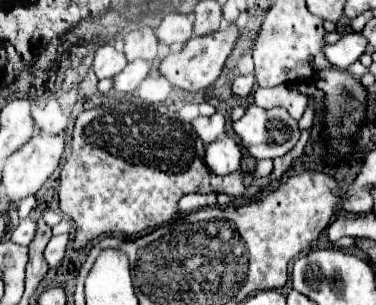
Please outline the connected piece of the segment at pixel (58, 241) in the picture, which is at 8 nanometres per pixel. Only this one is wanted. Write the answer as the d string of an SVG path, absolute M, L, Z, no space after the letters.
M69 235L51 237L51 241L49 241L45 248L45 259L47 259L49 267L55 267L63 259L67 243L69 243Z

